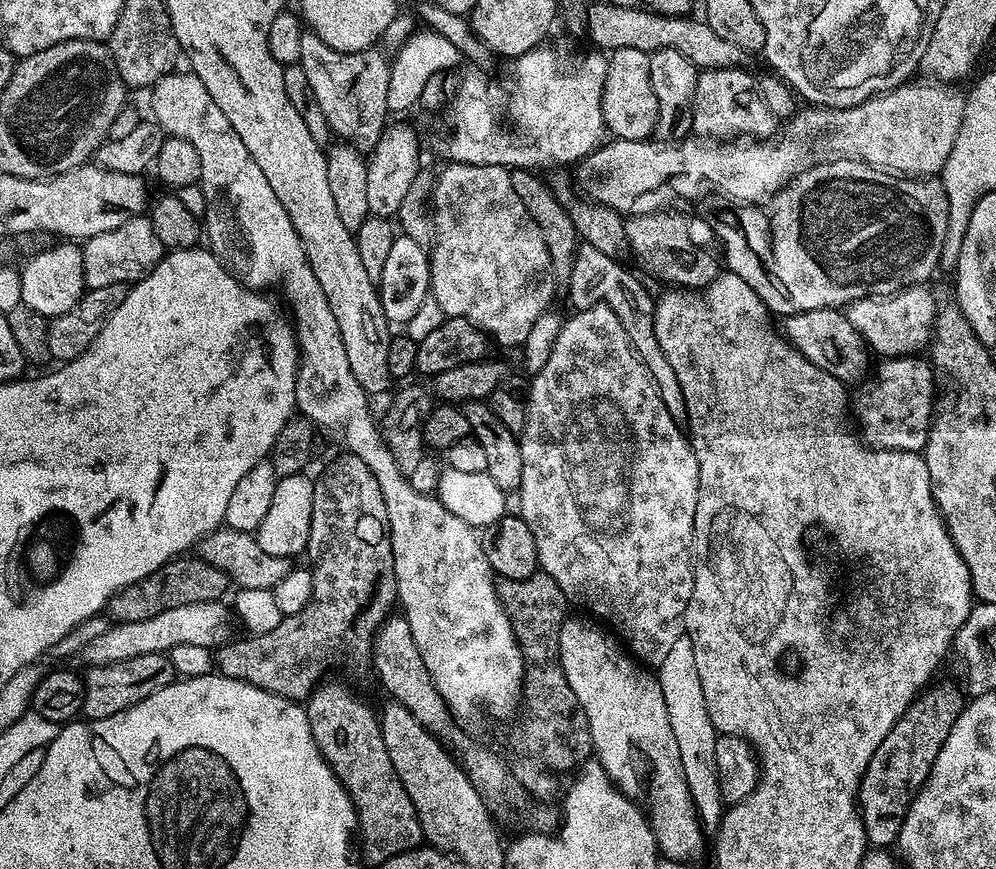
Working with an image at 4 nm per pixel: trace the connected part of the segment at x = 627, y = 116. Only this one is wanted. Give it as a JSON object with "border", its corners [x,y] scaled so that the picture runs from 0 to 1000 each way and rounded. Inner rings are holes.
{"border":[[[615,55],[604,104],[604,136],[607,148],[620,161],[650,162],[659,151],[661,113],[653,99],[652,61],[632,55]]]}

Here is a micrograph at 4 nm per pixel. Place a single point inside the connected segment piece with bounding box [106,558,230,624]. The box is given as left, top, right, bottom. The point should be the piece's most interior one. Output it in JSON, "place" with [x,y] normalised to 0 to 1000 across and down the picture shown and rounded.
{"place":[182,670]}

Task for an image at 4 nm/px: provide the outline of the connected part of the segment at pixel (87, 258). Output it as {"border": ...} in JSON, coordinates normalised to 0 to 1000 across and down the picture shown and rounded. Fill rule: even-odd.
{"border":[[[145,246],[131,250],[127,255],[122,255],[122,260],[106,265],[106,269],[90,273],[83,277],[82,284],[85,333],[115,327],[132,328],[149,313],[153,313],[157,303],[167,292],[165,281],[159,278],[159,269],[155,269],[152,252]]]}

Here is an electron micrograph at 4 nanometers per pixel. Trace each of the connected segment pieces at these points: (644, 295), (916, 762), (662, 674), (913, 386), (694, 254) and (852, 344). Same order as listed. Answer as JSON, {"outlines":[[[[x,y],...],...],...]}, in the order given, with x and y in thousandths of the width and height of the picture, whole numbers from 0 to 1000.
{"outlines":[[[[579,280],[574,310],[568,319],[570,341],[575,350],[573,353],[581,357],[593,354],[596,350],[607,350],[612,352],[612,357],[616,357],[616,361],[620,361],[620,371],[624,371],[624,380],[629,380],[637,403],[655,433],[669,472],[673,472],[679,484],[686,484],[691,473],[685,458],[685,446],[681,444],[681,435],[677,435],[677,426],[674,425],[673,417],[669,417],[669,407],[665,407],[665,398],[661,398],[661,389],[657,384],[657,341],[654,341],[622,303],[621,298],[604,292],[604,288],[596,288],[596,283]]],[[[944,787],[941,792],[936,789],[925,795],[924,800],[917,806],[916,811],[909,817],[906,827],[894,840],[894,845],[886,849],[886,858],[878,863],[878,872],[873,872],[869,881],[869,891],[865,891],[865,900],[859,915],[869,964],[877,977],[892,978],[903,968],[904,952],[908,945],[912,924],[919,918],[920,913],[930,900],[938,881],[938,872],[942,872],[942,863],[946,863],[958,831],[964,825],[964,818],[969,812],[969,802],[966,799],[965,801],[956,787]]],[[[691,731],[683,732],[681,739],[677,739],[673,753],[669,753],[669,762],[661,766],[661,781],[665,789],[665,803],[669,808],[669,822],[673,826],[673,840],[677,840],[677,854],[681,854],[681,868],[685,872],[685,891],[689,891],[689,904],[693,904],[693,918],[703,938],[704,949],[708,954],[719,955],[723,952],[723,942],[727,940],[729,933],[723,913],[721,872],[717,868],[721,843],[713,831],[713,822],[709,822],[709,799],[705,799],[705,784],[701,780],[701,766],[697,762],[697,743]]],[[[913,407],[885,413],[880,423],[880,434],[877,437],[868,436],[862,443],[864,446],[860,449],[859,457],[854,457],[853,470],[858,487],[859,483],[863,487],[861,501],[871,514],[927,521],[934,480],[938,474],[936,459],[940,456],[941,429],[931,413],[928,415],[924,412],[923,409]]],[[[647,244],[628,257],[633,295],[643,303],[647,313],[659,322],[683,334],[706,334],[721,316],[719,299],[703,282],[695,268],[695,258],[683,244]]],[[[837,354],[811,357],[786,365],[785,373],[785,382],[791,395],[826,428],[832,428],[848,440],[862,438],[868,432],[866,428],[871,423],[873,402],[844,358]]]]}

